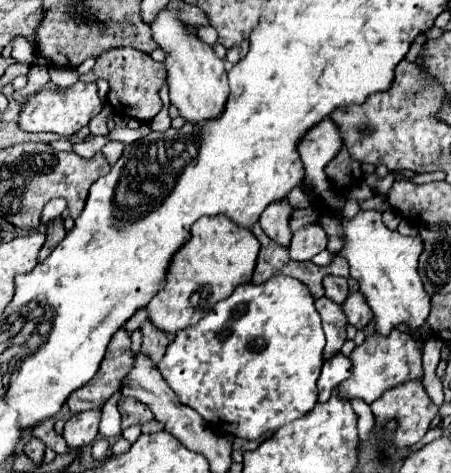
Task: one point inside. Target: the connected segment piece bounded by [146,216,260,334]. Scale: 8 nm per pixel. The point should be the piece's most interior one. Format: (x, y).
(215, 260)

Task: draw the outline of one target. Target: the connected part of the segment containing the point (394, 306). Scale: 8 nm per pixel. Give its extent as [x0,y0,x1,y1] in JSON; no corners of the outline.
[338,210,430,340]

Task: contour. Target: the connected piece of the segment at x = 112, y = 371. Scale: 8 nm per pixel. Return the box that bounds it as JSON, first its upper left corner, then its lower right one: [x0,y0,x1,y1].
[68,328,132,412]

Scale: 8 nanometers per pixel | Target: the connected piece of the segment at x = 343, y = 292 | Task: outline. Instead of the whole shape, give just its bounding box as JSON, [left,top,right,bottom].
[324,276,348,304]

